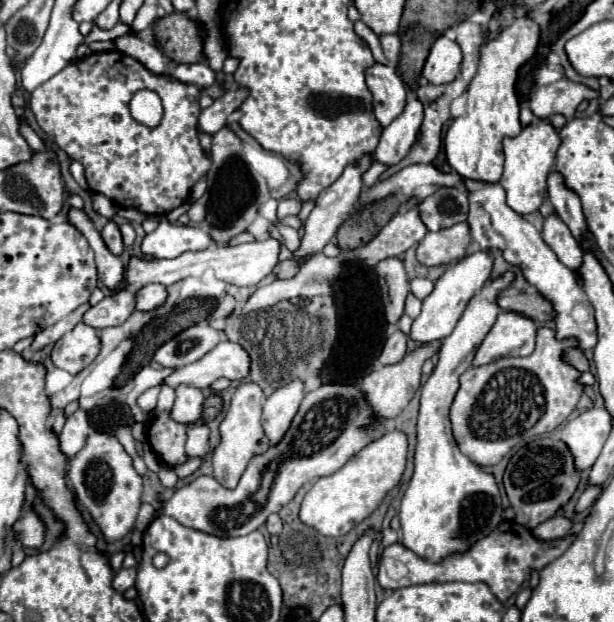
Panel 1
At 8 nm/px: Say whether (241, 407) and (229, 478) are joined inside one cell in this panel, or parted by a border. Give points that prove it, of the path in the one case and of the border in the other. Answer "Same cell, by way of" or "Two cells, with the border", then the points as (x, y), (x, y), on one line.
Same cell, by way of (241, 442)

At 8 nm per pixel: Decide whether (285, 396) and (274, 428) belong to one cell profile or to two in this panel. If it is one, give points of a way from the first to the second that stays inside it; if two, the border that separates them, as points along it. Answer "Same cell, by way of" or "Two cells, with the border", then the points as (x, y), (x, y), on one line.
Same cell, by way of (273, 412)

